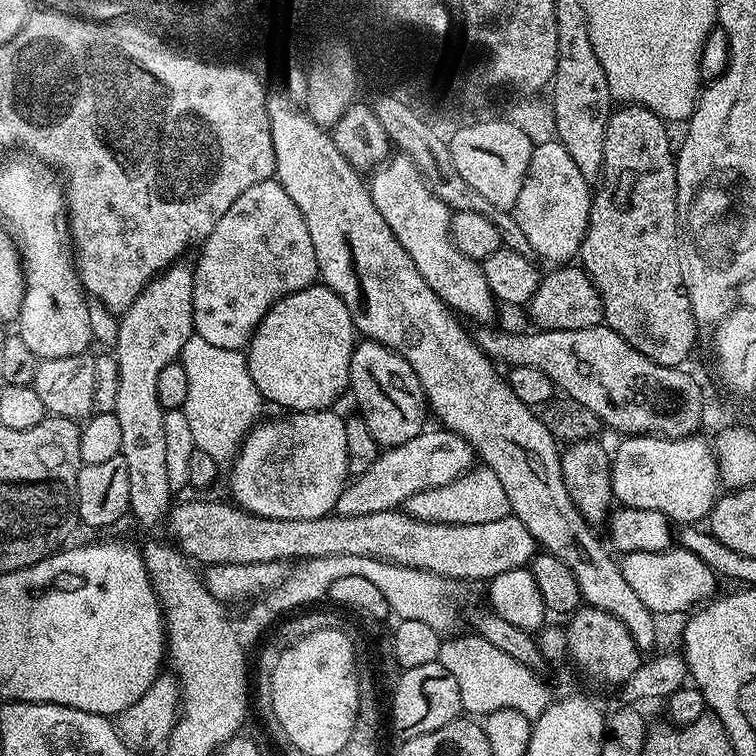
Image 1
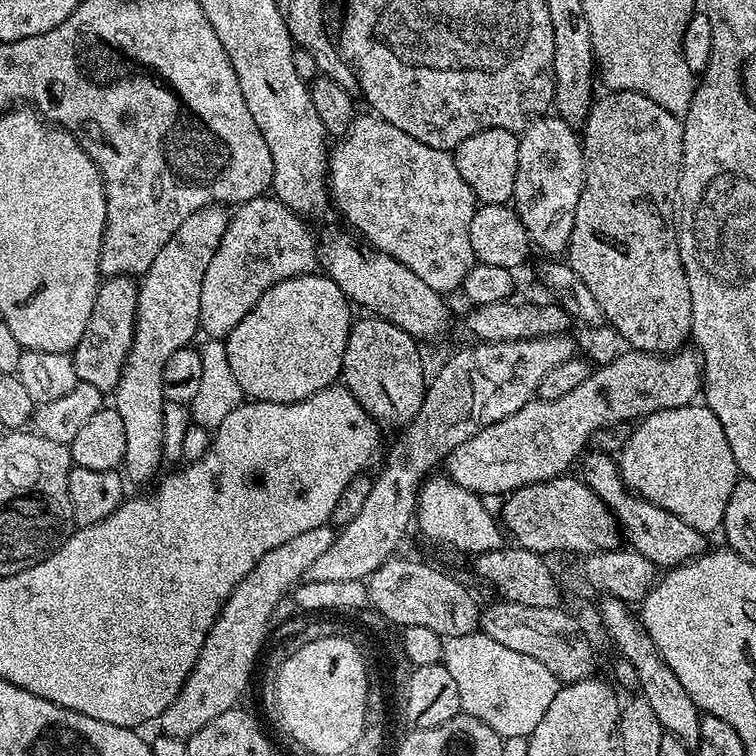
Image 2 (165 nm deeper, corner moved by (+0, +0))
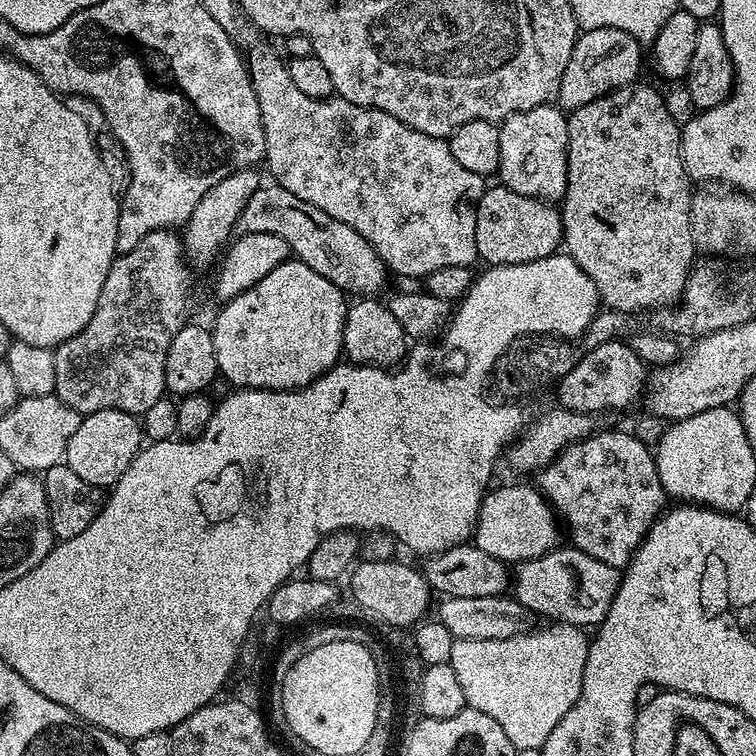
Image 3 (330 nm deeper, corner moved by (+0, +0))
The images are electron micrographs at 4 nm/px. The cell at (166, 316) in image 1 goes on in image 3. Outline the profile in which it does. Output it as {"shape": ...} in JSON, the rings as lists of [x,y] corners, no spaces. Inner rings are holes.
{"shape":[[[240,168],[222,178],[218,186],[210,186],[210,190],[202,194],[202,202],[194,206],[194,214],[190,214],[187,224],[182,228],[184,255],[193,269],[199,270],[207,264],[217,263],[218,257],[237,231],[242,210],[246,210],[246,202],[250,202],[253,194],[262,186],[258,173],[256,168]]]}

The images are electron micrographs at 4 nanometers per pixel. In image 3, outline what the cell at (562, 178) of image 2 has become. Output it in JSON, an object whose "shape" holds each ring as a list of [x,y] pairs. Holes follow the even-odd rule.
{"shape":[[[543,104],[534,110],[508,116],[499,125],[499,183],[514,194],[535,200],[560,202],[568,181],[568,117],[560,108]]]}

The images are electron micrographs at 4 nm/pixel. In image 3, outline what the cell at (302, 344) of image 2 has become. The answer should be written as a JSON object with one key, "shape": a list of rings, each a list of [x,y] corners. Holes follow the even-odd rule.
{"shape":[[[289,258],[262,282],[227,301],[211,325],[219,375],[237,389],[291,392],[335,368],[344,351],[345,293],[301,260]]]}

